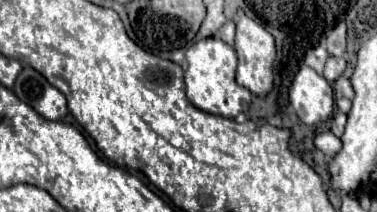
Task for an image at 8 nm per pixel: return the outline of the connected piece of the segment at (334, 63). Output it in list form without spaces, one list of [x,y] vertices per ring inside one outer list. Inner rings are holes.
[[[328,57],[328,63],[326,63],[326,69],[324,69],[324,77],[334,83],[346,69],[346,59],[344,57]]]

